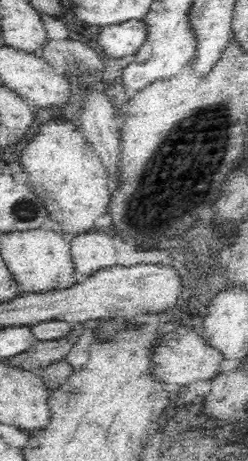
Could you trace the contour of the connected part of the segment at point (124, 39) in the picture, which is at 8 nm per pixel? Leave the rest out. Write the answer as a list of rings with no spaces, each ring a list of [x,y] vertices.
[[[127,20],[101,28],[95,46],[106,58],[123,58],[135,55],[148,36],[143,20]]]

